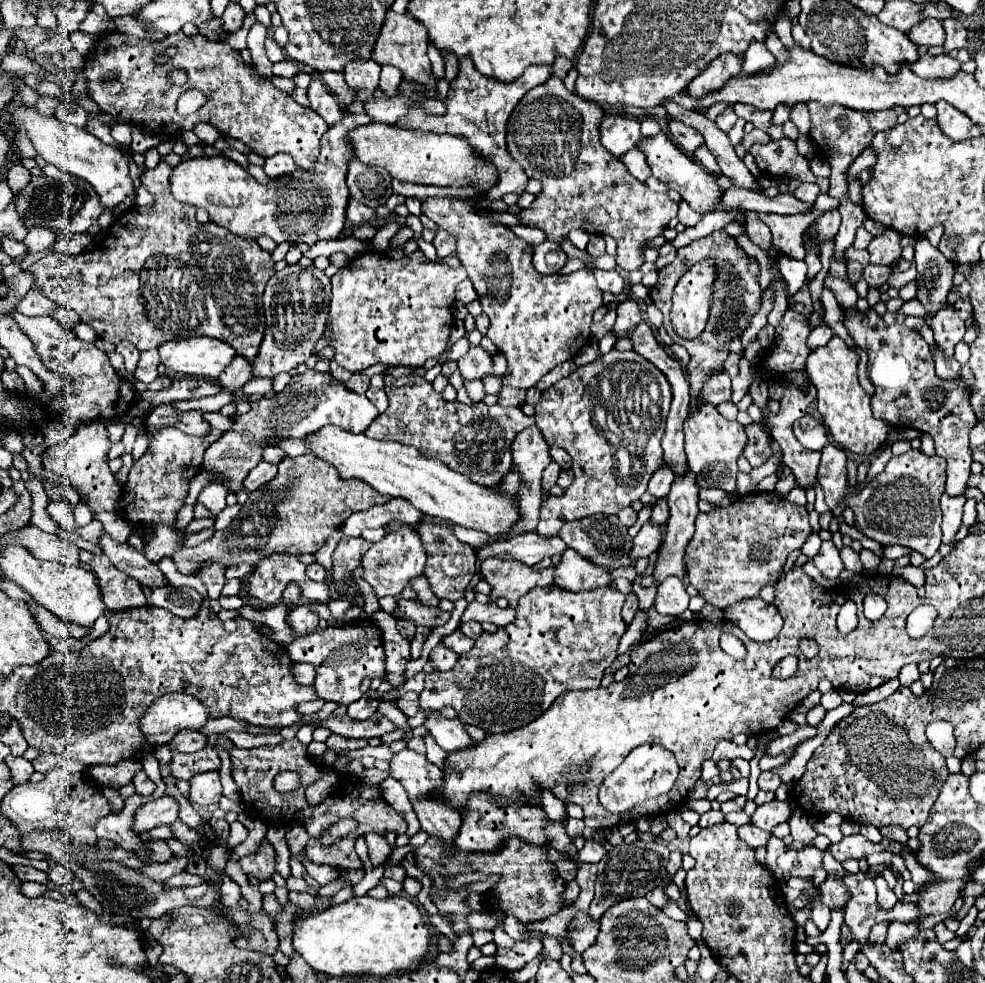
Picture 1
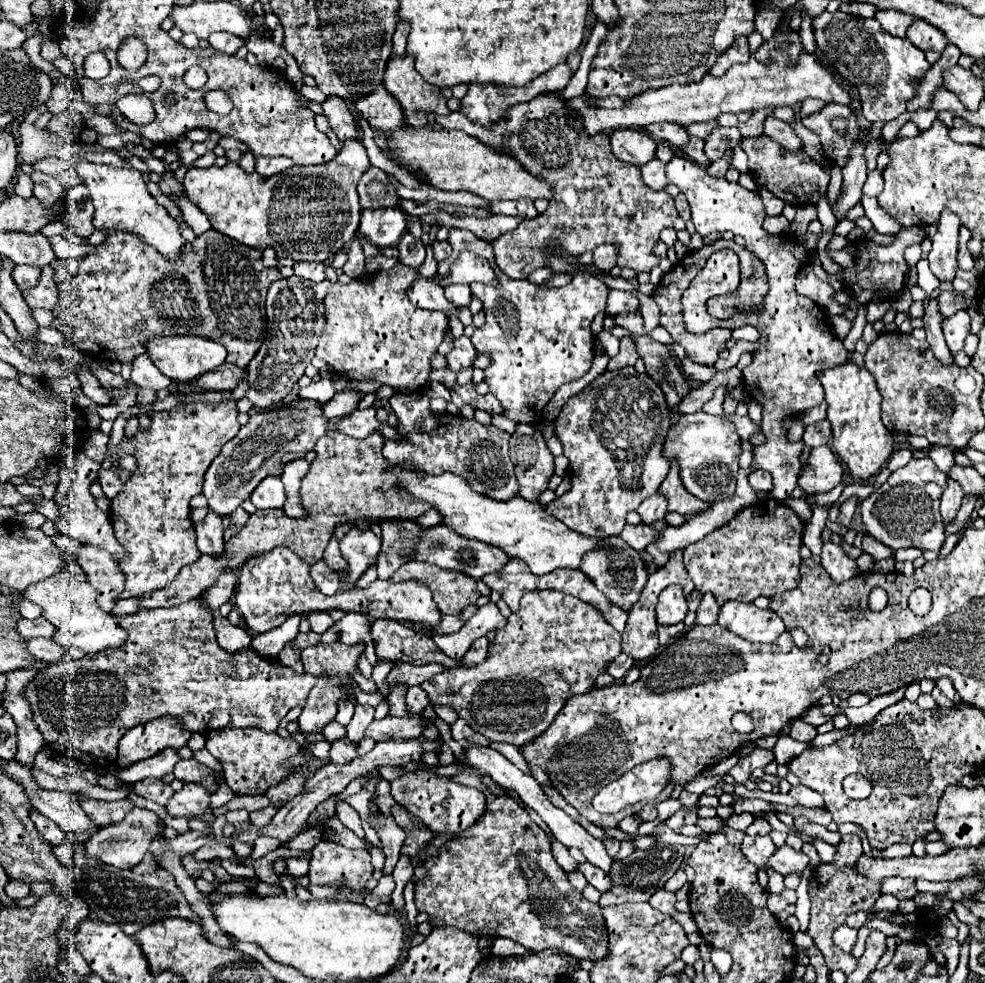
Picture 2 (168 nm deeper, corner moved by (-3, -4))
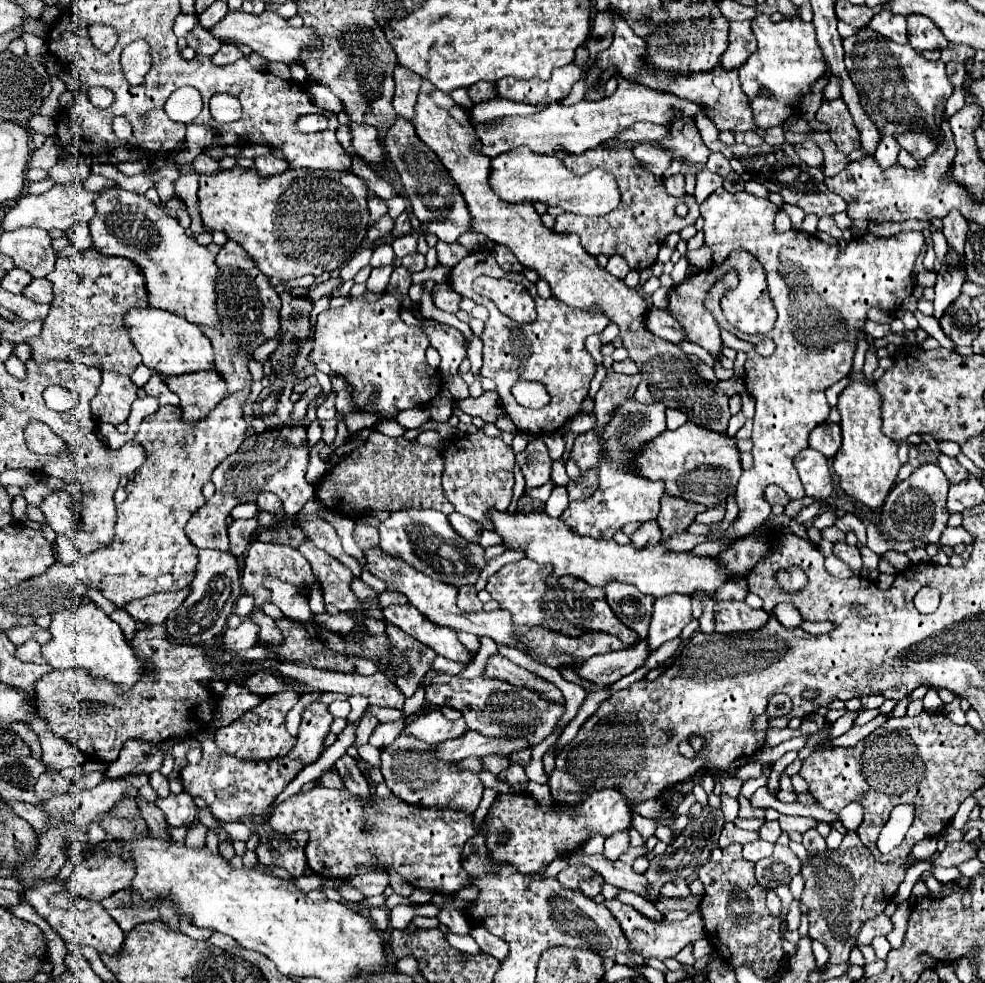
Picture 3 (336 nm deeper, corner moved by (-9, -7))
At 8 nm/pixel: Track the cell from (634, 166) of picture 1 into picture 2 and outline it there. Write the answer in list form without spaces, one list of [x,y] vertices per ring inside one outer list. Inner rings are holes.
[[[657,158],[647,162],[645,166],[641,166],[641,174],[643,174],[645,184],[651,190],[663,190],[669,184],[669,180],[665,176],[665,164],[661,160],[657,160]]]

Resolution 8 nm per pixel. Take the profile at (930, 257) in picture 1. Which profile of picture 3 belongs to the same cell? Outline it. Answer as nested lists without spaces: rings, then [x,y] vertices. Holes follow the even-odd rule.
[[[951,211],[943,219],[943,235],[947,239],[947,245],[953,247],[959,255],[963,255],[967,233],[969,233],[969,223],[967,219],[963,219],[963,215],[959,215],[959,211]]]

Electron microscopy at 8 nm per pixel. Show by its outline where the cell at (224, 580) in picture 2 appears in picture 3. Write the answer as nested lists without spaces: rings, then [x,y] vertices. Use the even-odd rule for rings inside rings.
[[[199,549],[199,565],[191,583],[191,595],[167,617],[169,635],[183,643],[213,643],[223,633],[227,617],[233,613],[235,601],[241,597],[241,593],[239,559],[231,551]]]

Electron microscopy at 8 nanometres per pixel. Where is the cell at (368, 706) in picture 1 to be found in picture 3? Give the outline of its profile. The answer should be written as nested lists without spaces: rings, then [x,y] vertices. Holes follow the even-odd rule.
[[[363,713],[361,721],[357,725],[357,739],[355,739],[355,743],[357,745],[367,745],[369,743],[369,737],[371,737],[371,733],[373,733],[373,729],[375,729],[377,723],[379,721],[371,713]]]

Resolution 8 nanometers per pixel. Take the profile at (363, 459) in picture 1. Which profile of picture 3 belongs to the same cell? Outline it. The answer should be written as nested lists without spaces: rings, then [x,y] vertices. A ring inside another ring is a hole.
[[[497,509],[489,511],[495,533],[501,535],[503,545],[509,551],[521,551],[525,557],[537,561],[541,567],[551,565],[555,577],[571,575],[587,581],[589,585],[603,587],[611,579],[621,583],[637,585],[639,591],[653,597],[663,597],[669,593],[693,595],[697,589],[703,589],[711,595],[719,583],[725,583],[729,575],[709,557],[695,557],[691,553],[671,553],[663,545],[637,549],[633,543],[619,545],[617,541],[595,541],[571,531],[561,519],[547,515],[545,511],[527,511],[527,513],[501,513]]]

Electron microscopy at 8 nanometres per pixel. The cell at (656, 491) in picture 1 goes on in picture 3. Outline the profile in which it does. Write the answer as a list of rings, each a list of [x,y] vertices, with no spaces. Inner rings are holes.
[[[655,519],[645,521],[633,535],[631,535],[631,543],[635,543],[635,547],[647,547],[647,545],[657,545],[661,541],[661,527]]]

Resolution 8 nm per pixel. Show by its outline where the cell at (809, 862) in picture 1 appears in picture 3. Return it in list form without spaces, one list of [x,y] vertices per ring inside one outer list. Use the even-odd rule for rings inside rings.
[[[775,843],[773,855],[755,863],[755,877],[765,889],[771,889],[787,885],[791,877],[801,871],[801,867],[801,859],[789,847]]]

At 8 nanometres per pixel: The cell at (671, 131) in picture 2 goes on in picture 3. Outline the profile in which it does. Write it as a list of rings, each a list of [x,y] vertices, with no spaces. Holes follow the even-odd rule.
[[[635,123],[635,127],[629,127],[619,135],[625,143],[661,143],[669,135],[669,127],[655,125],[655,123]]]

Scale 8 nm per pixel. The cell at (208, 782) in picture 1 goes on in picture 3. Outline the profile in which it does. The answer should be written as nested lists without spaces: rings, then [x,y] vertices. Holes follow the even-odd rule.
[[[185,791],[177,795],[169,795],[165,799],[155,799],[155,805],[165,813],[165,819],[171,827],[191,825],[197,821],[199,807],[195,805],[193,797]]]

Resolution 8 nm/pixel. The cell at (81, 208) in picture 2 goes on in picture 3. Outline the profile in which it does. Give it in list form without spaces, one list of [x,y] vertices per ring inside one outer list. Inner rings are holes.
[[[81,223],[81,225],[75,225],[67,231],[67,237],[71,239],[71,245],[77,249],[77,251],[85,251],[91,247],[91,233],[89,233],[89,225],[87,223]]]

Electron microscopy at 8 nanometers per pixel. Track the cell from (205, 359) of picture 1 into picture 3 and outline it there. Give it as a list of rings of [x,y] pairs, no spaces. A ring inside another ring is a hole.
[[[147,307],[147,309],[131,309],[125,315],[125,327],[129,327],[131,341],[143,357],[143,365],[159,375],[183,375],[193,371],[213,369],[215,353],[211,341],[201,333],[201,329],[187,319],[173,315],[163,309]]]

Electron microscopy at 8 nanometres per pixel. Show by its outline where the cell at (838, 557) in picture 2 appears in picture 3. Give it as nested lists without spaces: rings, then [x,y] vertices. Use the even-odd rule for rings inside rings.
[[[835,543],[833,545],[833,555],[839,557],[843,563],[847,563],[855,575],[861,573],[861,555],[859,555],[857,547],[851,547],[847,543]]]

